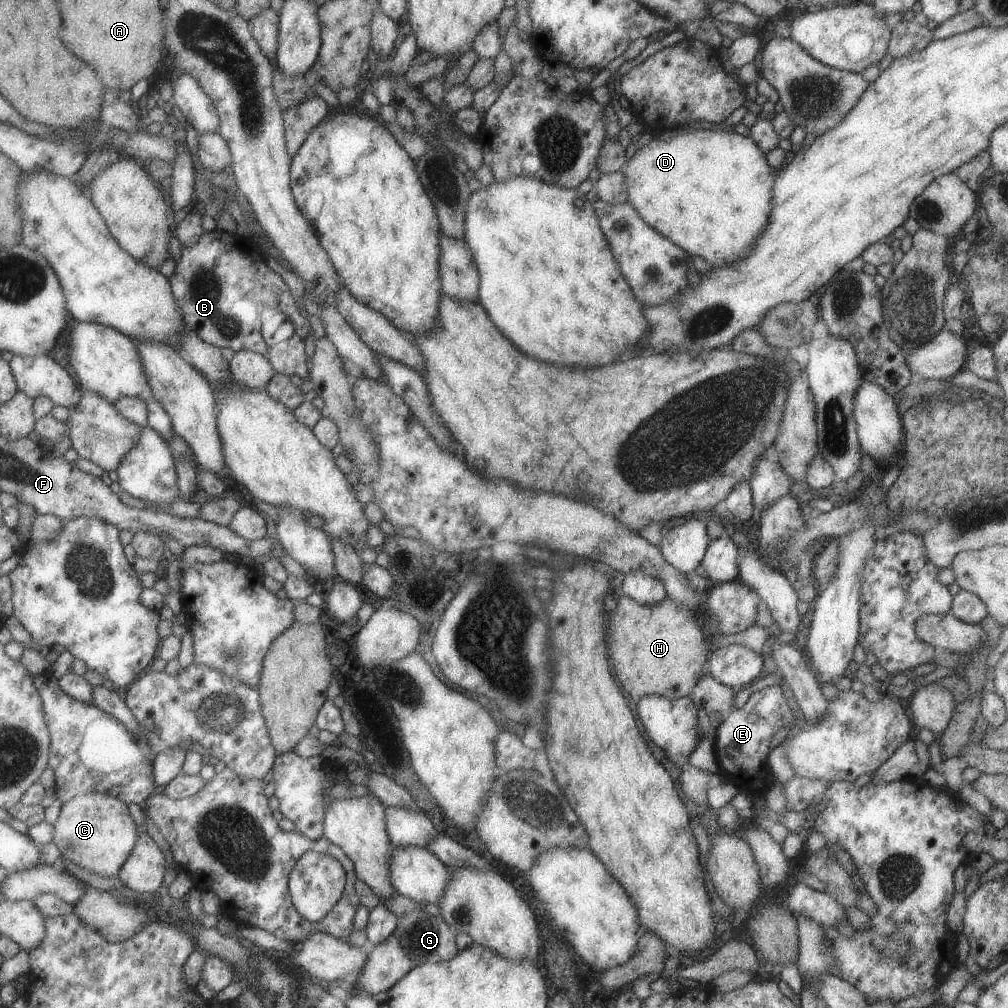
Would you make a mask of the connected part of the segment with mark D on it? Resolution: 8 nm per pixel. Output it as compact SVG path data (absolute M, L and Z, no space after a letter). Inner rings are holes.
M713 128L679 134L666 141L659 141L657 135L653 135L647 145L636 147L635 154L626 161L623 168L626 203L635 208L645 224L689 256L700 256L712 266L733 264L755 244L753 240L767 226L771 184L776 172L748 136Z

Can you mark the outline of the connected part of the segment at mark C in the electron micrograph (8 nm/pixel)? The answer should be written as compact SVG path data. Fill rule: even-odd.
M99 792L77 794L61 804L59 817L52 828L52 844L59 850L60 857L99 876L113 878L118 877L119 868L133 850L139 831L127 805Z

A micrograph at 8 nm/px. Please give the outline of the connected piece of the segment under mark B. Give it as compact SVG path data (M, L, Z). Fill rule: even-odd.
M213 229L205 232L195 244L183 246L180 244L180 256L175 261L173 274L169 276L168 282L171 295L179 308L182 322L197 336L202 342L211 344L216 348L230 348L234 352L252 351L263 356L271 364L276 374L283 374L289 378L299 381L299 376L303 380L307 379L307 356L305 355L305 338L311 334L311 326L307 319L299 314L295 301L286 285L286 280L281 278L266 264L267 255L257 245L255 238L242 237L235 233L224 232ZM264 308L285 314L287 320L291 321L294 333L287 342L283 342L278 347L270 347L263 342L260 334L260 315Z

